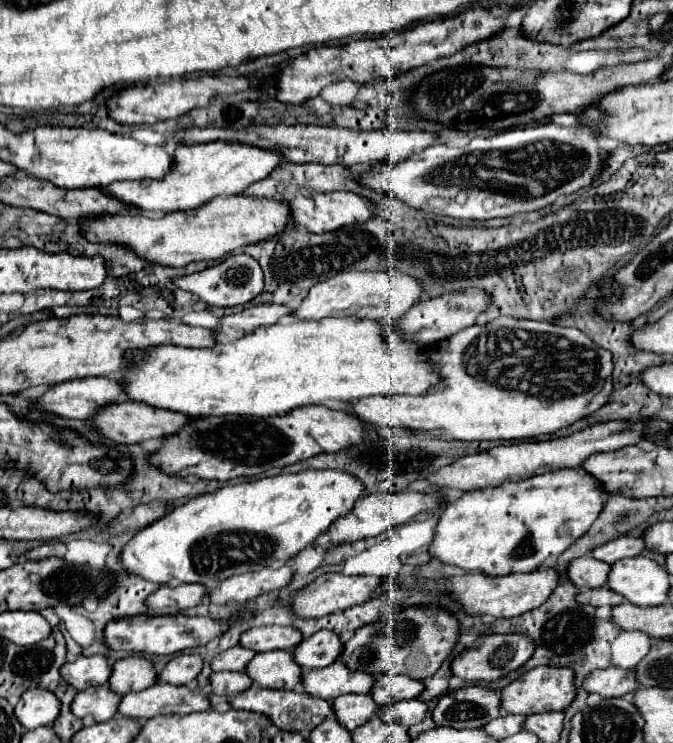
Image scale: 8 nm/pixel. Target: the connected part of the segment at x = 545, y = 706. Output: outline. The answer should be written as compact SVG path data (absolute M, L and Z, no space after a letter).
M541 666L521 674L521 678L517 678L515 682L511 682L501 690L501 710L509 714L523 714L523 716L539 714L539 712L561 712L571 704L573 698L575 698L573 670Z

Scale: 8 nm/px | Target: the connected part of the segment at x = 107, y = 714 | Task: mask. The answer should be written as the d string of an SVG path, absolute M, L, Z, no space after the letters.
M107 686L87 688L85 692L77 692L77 696L73 698L71 712L81 720L91 716L95 722L105 722L117 714L119 702L121 696L109 692Z

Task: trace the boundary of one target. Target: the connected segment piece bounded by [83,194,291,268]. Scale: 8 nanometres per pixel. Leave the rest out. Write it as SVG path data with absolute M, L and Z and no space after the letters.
M245 194L213 198L195 210L179 210L165 214L163 218L149 218L147 214L115 214L87 220L83 232L93 242L119 242L129 244L145 260L165 266L185 266L195 260L217 260L231 254L237 248L265 242L281 232L289 224L289 204L275 198L253 198Z

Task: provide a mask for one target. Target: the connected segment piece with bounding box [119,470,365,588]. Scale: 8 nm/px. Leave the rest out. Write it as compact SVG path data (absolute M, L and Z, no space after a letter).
M305 470L297 474L267 476L245 484L229 484L211 494L191 498L161 520L153 522L149 528L137 532L119 552L119 560L127 574L155 584L201 584L205 588L213 588L213 584L219 584L221 580L227 580L237 572L251 572L257 568L281 568L281 564L285 564L289 558L311 546L313 540L321 532L325 532L325 528L329 528L333 520L337 520L337 516L349 512L357 496L363 494L365 492L361 492L361 484L357 484L353 476L345 476L345 472L337 470Z

